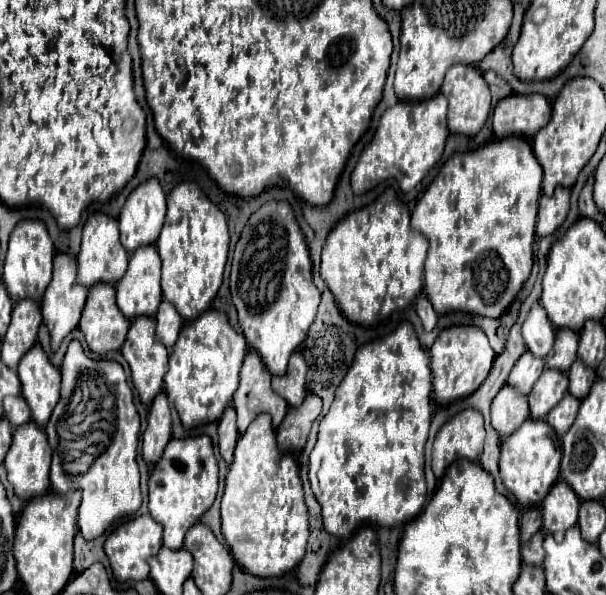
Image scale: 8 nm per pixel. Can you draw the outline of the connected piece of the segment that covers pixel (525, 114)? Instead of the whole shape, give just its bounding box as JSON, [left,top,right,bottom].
[494,94,552,138]

